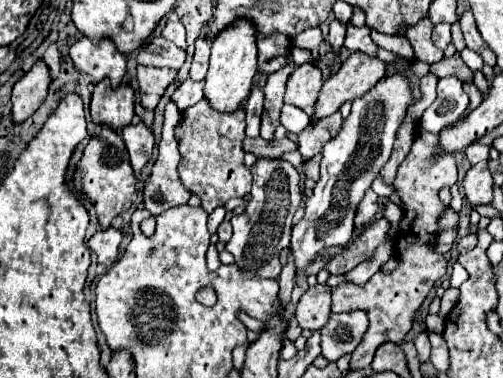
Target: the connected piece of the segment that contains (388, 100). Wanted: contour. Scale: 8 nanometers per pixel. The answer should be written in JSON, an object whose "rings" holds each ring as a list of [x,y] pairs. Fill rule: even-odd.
{"rings":[[[405,74],[383,76],[371,90],[353,102],[351,114],[343,120],[341,130],[323,146],[321,178],[313,188],[313,194],[305,200],[305,214],[291,230],[291,254],[295,270],[305,270],[321,250],[331,246],[347,246],[355,230],[355,208],[363,200],[363,192],[371,188],[379,170],[389,160],[395,144],[397,130],[407,114],[407,106],[413,104],[411,82]]]}

